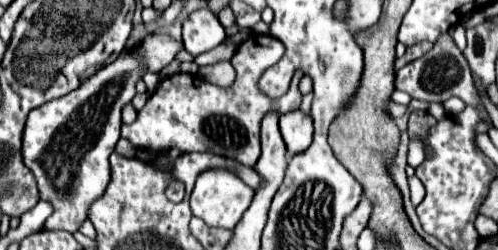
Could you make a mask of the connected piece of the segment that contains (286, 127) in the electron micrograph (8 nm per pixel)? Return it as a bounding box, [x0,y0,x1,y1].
[279,109,313,155]

